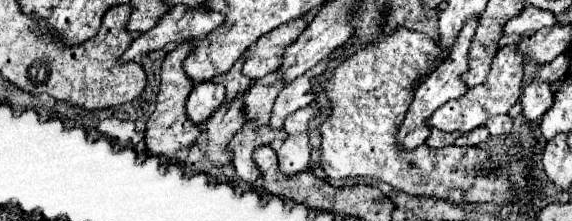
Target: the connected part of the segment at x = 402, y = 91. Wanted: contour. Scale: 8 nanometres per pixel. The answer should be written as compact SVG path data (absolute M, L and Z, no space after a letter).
M396 27L390 35L380 35L376 41L366 43L360 51L346 57L330 77L320 85L320 91L332 103L332 115L324 119L318 127L322 143L320 143L320 165L328 177L344 179L344 177L374 177L384 181L398 191L418 195L418 197L432 197L432 199L446 199L450 203L464 203L464 201L488 201L488 203L510 203L514 199L512 189L508 185L506 171L500 171L498 165L488 161L488 155L482 155L478 147L444 147L432 149L428 145L420 145L414 151L400 151L396 147L396 133L398 127L412 103L414 87L418 85L420 75L428 73L428 65L442 57L440 47L424 33Z

